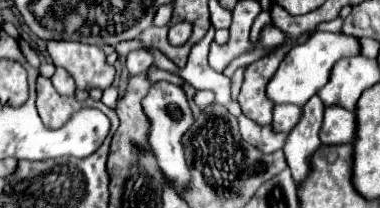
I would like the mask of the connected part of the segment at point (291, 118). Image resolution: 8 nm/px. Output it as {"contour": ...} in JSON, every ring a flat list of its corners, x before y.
{"contour":[[273,106,273,120,271,128,273,132,289,132,297,118,301,118,301,108,299,106]]}

